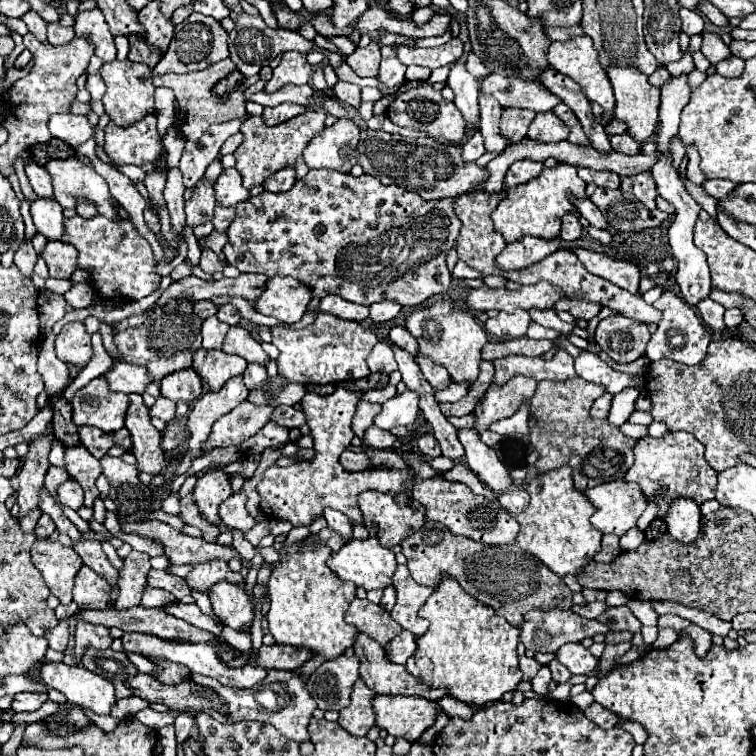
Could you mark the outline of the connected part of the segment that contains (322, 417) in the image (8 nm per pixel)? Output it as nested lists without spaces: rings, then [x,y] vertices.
[[[344,387],[336,389],[332,395],[316,395],[306,393],[300,401],[300,407],[306,415],[306,424],[310,428],[310,435],[314,439],[316,455],[308,461],[292,463],[288,467],[268,467],[264,471],[262,481],[256,485],[260,495],[260,509],[268,519],[284,519],[290,521],[294,527],[310,525],[316,515],[322,515],[326,507],[342,511],[352,523],[362,523],[364,517],[358,509],[358,493],[362,491],[402,491],[408,493],[404,483],[416,477],[414,469],[380,469],[372,467],[362,473],[348,473],[338,457],[348,447],[354,432],[350,423],[356,411],[356,405],[362,397],[362,391],[346,391]]]

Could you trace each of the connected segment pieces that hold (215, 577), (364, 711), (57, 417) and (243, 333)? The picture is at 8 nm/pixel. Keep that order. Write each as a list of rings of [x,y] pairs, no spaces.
[[[214,559],[214,561],[206,561],[206,563],[192,563],[192,571],[188,573],[186,581],[190,587],[208,593],[210,585],[218,583],[224,579],[228,571],[228,563],[222,559]]]
[[[356,681],[354,691],[352,691],[352,701],[346,709],[340,711],[338,725],[346,727],[348,733],[352,733],[354,737],[364,737],[368,729],[374,727],[376,723],[376,717],[372,711],[374,697],[376,693],[364,681]]]
[[[64,395],[60,397],[52,397],[54,399],[54,413],[52,413],[52,429],[54,429],[54,437],[64,443],[66,447],[70,445],[78,445],[78,427],[72,421],[72,405],[70,401],[64,399]]]
[[[230,327],[230,331],[226,333],[226,341],[222,343],[222,351],[230,355],[238,355],[248,363],[250,361],[256,361],[260,365],[268,363],[268,355],[264,353],[262,345],[242,327]]]

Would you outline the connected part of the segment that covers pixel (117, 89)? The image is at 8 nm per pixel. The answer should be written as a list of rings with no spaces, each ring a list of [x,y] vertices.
[[[110,61],[104,63],[100,69],[100,75],[106,83],[106,93],[102,97],[104,109],[108,117],[124,127],[140,121],[142,117],[154,113],[154,85],[152,85],[152,69],[144,63],[132,63],[132,61]]]

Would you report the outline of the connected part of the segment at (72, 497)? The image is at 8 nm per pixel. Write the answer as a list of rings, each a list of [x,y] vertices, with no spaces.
[[[74,479],[64,481],[64,483],[56,489],[56,495],[58,495],[58,501],[60,501],[64,507],[70,507],[70,509],[74,509],[74,511],[82,507],[84,493],[82,493],[82,487],[80,487]]]

